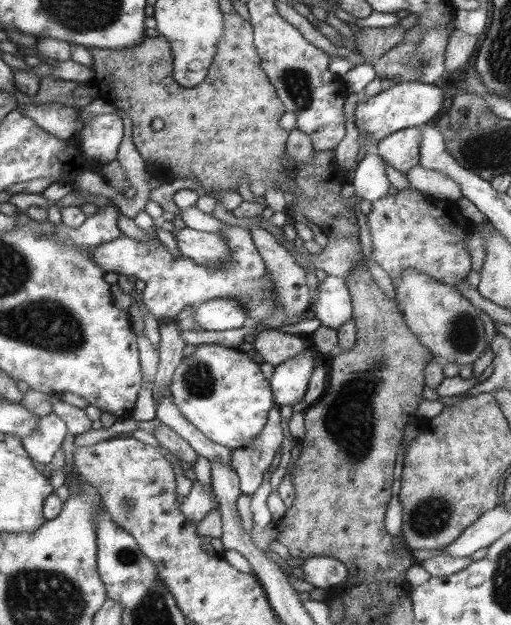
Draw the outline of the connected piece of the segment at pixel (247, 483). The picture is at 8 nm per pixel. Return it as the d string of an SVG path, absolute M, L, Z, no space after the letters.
M278 406L267 412L267 420L258 439L246 448L230 452L230 468L239 476L239 493L251 496L261 484L264 471L271 471L270 464L283 441Z

